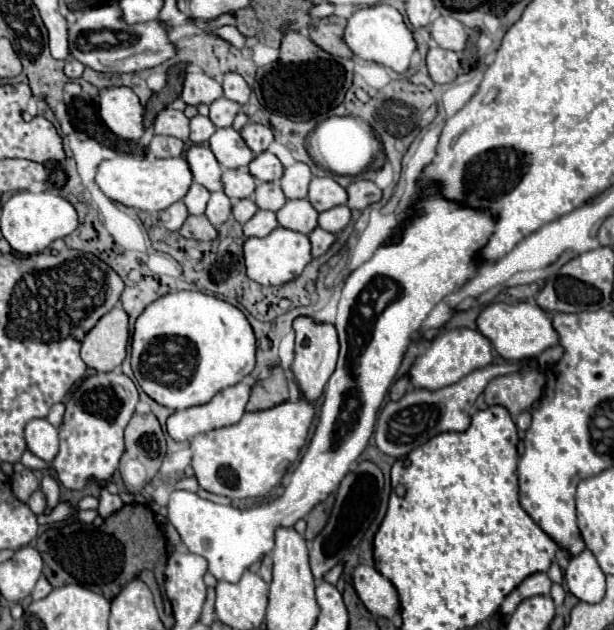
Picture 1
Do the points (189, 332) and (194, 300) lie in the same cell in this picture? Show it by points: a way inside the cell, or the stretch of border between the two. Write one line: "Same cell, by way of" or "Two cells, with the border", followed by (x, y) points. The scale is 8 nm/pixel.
Same cell, by way of (193, 316)

